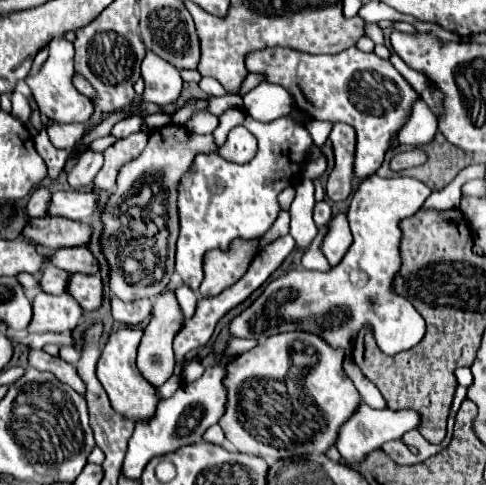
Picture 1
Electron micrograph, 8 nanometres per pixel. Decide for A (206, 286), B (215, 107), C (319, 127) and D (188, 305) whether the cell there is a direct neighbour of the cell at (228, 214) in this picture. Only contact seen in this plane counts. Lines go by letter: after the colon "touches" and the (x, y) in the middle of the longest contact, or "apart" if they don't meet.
A: touches (221, 250)
B: touches (229, 109)
C: touches (309, 133)
D: touches (191, 288)

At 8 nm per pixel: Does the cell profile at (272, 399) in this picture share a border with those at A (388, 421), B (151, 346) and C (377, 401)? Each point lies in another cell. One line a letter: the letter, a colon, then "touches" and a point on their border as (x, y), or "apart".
A: touches (346, 421)
B: apart
C: touches (351, 380)

